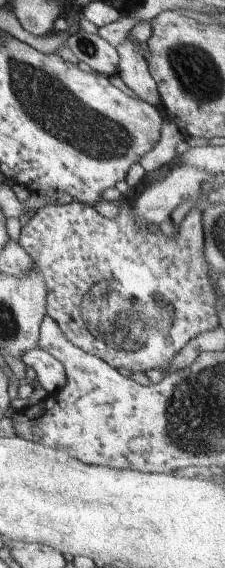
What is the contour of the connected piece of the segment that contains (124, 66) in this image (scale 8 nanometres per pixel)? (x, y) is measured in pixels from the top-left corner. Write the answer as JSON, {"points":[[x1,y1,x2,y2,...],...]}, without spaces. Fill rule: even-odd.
{"points":[[124,40,116,47,119,55,117,74,136,97,156,106,161,103,158,86,150,73,144,55,138,51,134,41]]}

